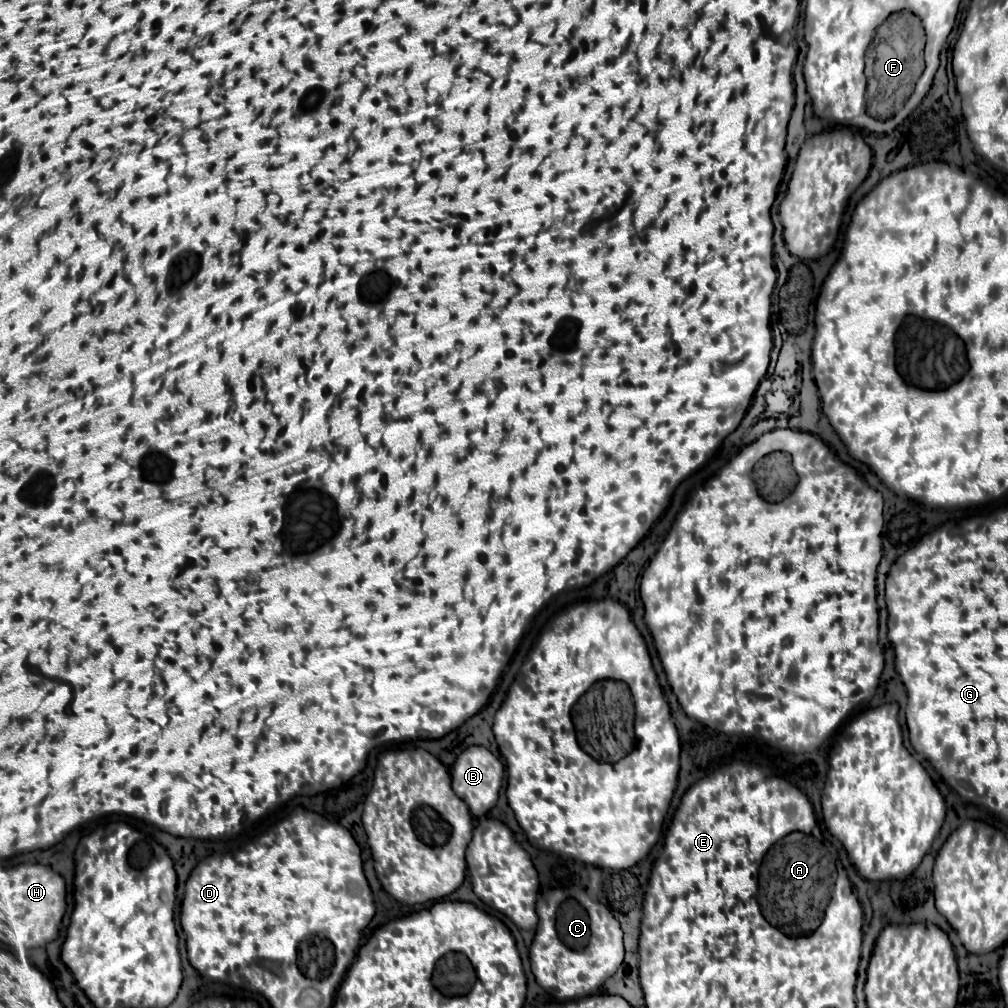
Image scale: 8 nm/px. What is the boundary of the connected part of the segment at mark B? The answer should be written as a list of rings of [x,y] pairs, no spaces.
[[[472,745],[472,747],[464,749],[464,751],[456,757],[450,775],[452,775],[452,789],[454,789],[454,793],[456,793],[460,799],[464,799],[464,803],[468,803],[468,809],[472,811],[472,815],[480,817],[480,815],[488,813],[488,811],[496,805],[496,801],[498,801],[498,791],[500,791],[500,787],[502,787],[504,765],[502,765],[502,761],[500,761],[496,755],[492,755],[486,747]]]

